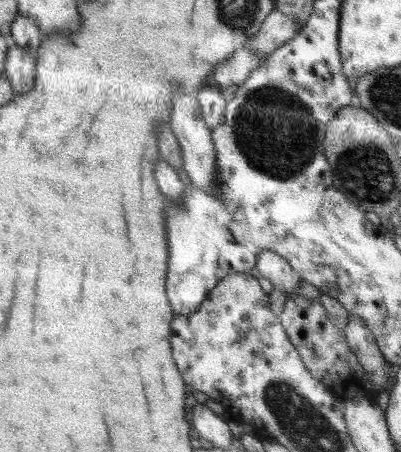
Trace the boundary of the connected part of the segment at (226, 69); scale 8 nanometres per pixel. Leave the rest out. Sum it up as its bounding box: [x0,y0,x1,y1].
[211,48,262,87]

